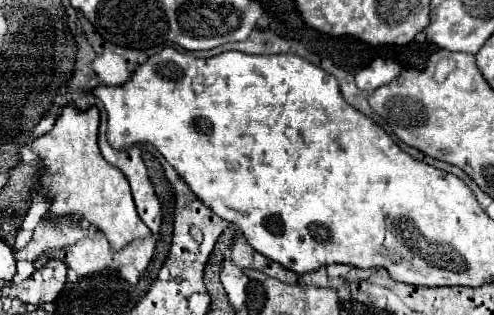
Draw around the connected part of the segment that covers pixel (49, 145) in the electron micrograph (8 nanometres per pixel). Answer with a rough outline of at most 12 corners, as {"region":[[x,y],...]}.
{"region":[[65,106],[29,146],[49,216],[113,250],[151,236],[97,146],[99,110]]}

